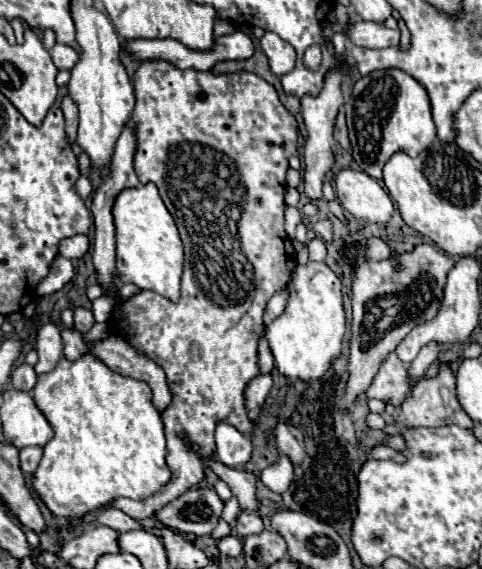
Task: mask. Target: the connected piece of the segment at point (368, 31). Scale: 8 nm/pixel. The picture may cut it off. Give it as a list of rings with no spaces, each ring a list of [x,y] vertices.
[[[358,20],[346,36],[350,38],[352,44],[362,46],[362,48],[388,48],[388,46],[398,46],[400,42],[400,30],[390,30],[386,26],[376,26],[374,22],[364,22]]]

